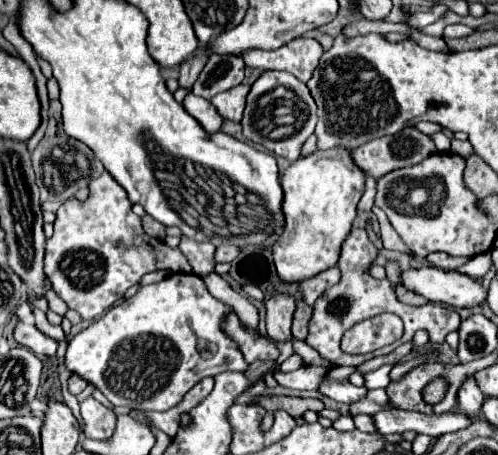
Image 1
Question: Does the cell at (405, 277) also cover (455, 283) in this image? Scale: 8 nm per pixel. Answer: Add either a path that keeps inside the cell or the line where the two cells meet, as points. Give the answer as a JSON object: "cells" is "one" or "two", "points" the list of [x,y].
{"cells":"one","points":[[430,286]]}

